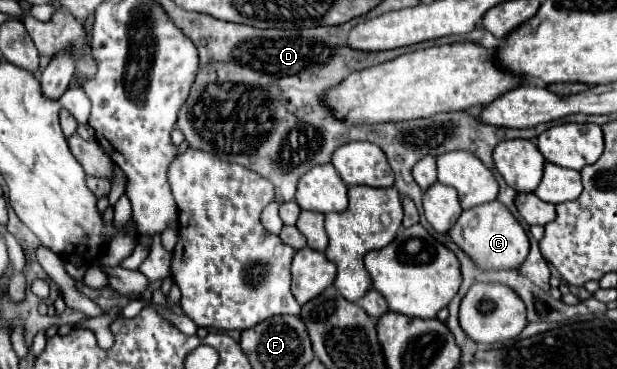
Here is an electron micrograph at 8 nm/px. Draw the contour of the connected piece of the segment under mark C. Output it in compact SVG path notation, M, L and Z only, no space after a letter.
M499 201L483 203L473 209L461 213L457 223L449 231L455 245L459 245L469 259L483 271L503 271L503 269L519 269L525 263L529 253L529 239L519 221L501 205Z

